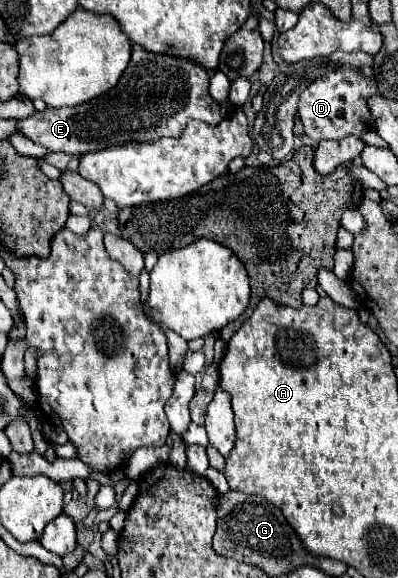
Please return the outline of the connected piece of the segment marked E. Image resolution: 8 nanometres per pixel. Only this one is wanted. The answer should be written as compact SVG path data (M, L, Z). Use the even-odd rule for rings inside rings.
M135 45L129 67L113 89L77 107L47 107L43 113L35 111L19 121L19 131L49 151L83 155L131 141L177 137L191 117L209 125L221 121L219 103L209 95L209 73L193 61L149 53Z

